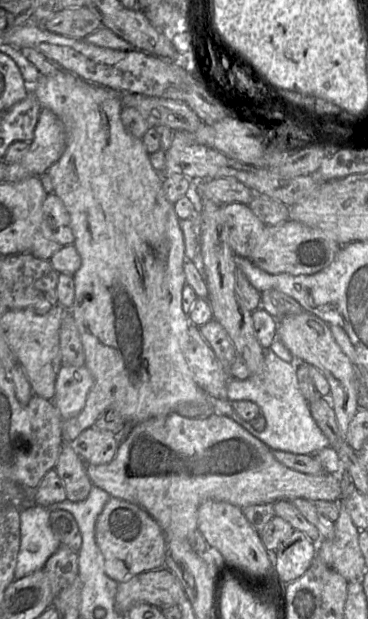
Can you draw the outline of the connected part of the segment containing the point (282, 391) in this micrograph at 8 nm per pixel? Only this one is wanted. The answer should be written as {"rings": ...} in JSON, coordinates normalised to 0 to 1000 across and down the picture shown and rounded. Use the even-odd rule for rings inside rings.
{"rings":[[[747,546],[734,562],[720,564],[717,596],[709,603],[682,606],[668,614],[622,612],[614,646],[590,645],[565,637],[565,648],[579,654],[582,669],[636,679],[739,727],[851,735],[891,722],[894,712],[845,672],[840,651],[815,632],[804,585],[810,583],[772,556]],[[658,646],[685,648],[704,656],[707,669],[723,679],[723,690],[712,698],[693,696],[677,682],[660,679],[639,666],[630,649]]]}

